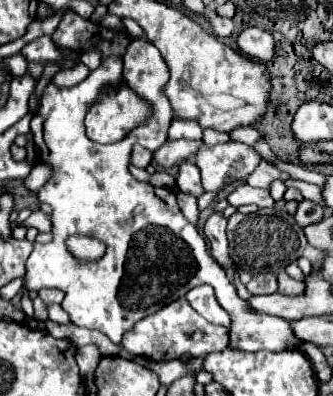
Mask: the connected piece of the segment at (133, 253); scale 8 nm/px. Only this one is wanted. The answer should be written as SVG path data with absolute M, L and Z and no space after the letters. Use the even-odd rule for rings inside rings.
M134 39L128 45L124 53L124 79L138 95L148 103L154 103L154 115L146 125L136 127L118 143L102 145L86 137L86 111L98 97L102 85L116 85L120 77L122 57L114 55L104 59L86 81L74 87L58 87L50 81L40 97L40 107L34 117L42 123L42 129L36 127L32 133L42 133L44 149L40 161L50 165L52 175L38 191L38 201L52 207L54 239L44 245L34 243L34 251L26 263L28 289L64 291L62 307L70 313L74 325L96 329L112 343L120 343L124 331L142 317L156 313L198 285L210 285L216 291L218 303L236 319L234 329L230 329L230 347L242 351L286 351L302 347L304 343L294 335L290 321L248 311L250 305L236 295L226 271L210 257L204 237L182 215L176 195L168 193L168 199L162 199L154 193L152 185L134 179L128 171L130 151L136 141L146 149L158 149L162 145L152 157L154 163L164 169L180 165L204 147L202 139L166 141L174 118L164 93L170 73L160 51L150 41ZM70 235L98 239L106 245L106 253L100 259L86 263L86 269L78 269L78 259L66 245Z

